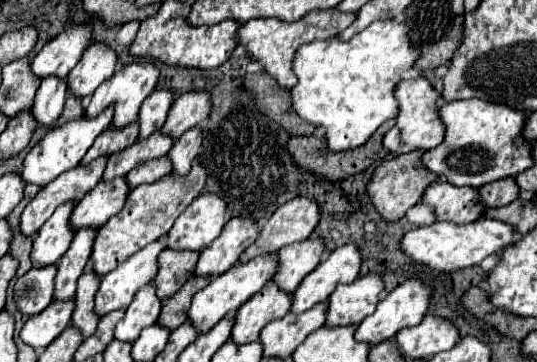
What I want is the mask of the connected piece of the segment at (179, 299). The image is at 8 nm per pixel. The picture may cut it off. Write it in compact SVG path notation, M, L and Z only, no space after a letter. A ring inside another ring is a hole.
M191 276L183 288L171 296L169 300L163 302L163 308L161 308L161 314L159 314L159 320L157 324L161 328L167 328L167 330L175 330L177 326L181 326L185 320L187 320L187 304L191 304L193 296L209 284L211 278L197 278L197 276Z

